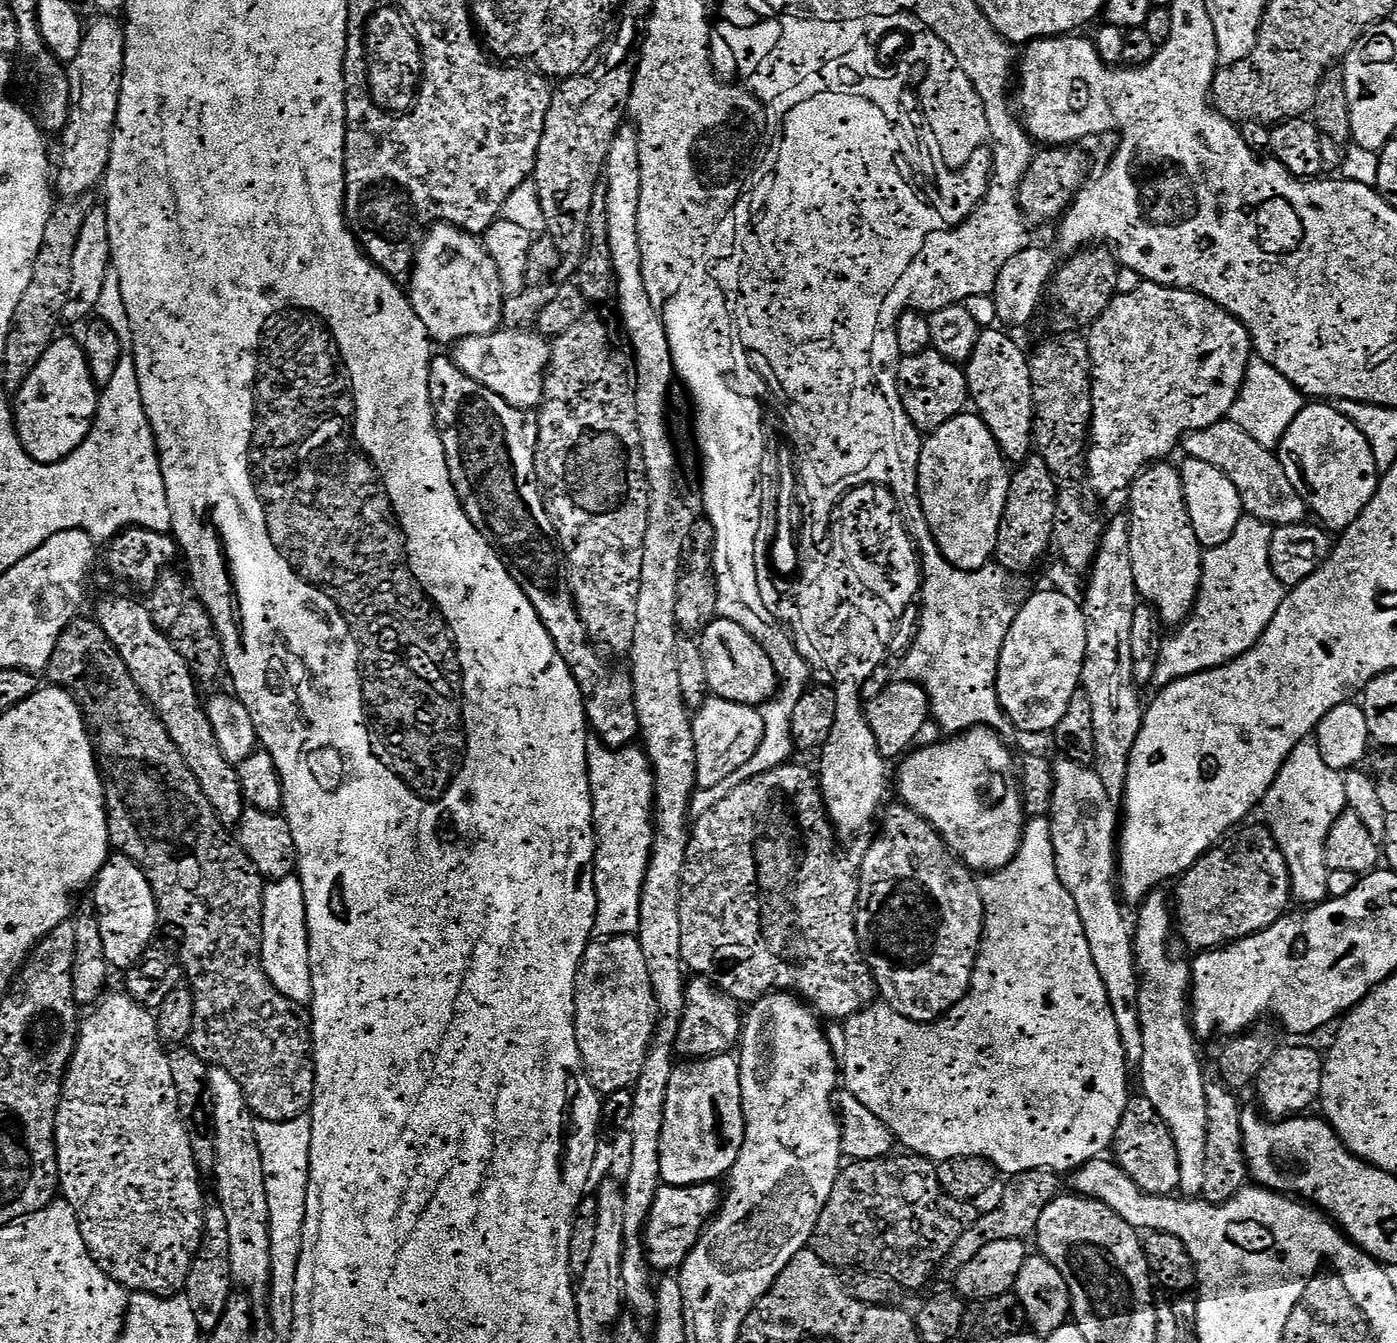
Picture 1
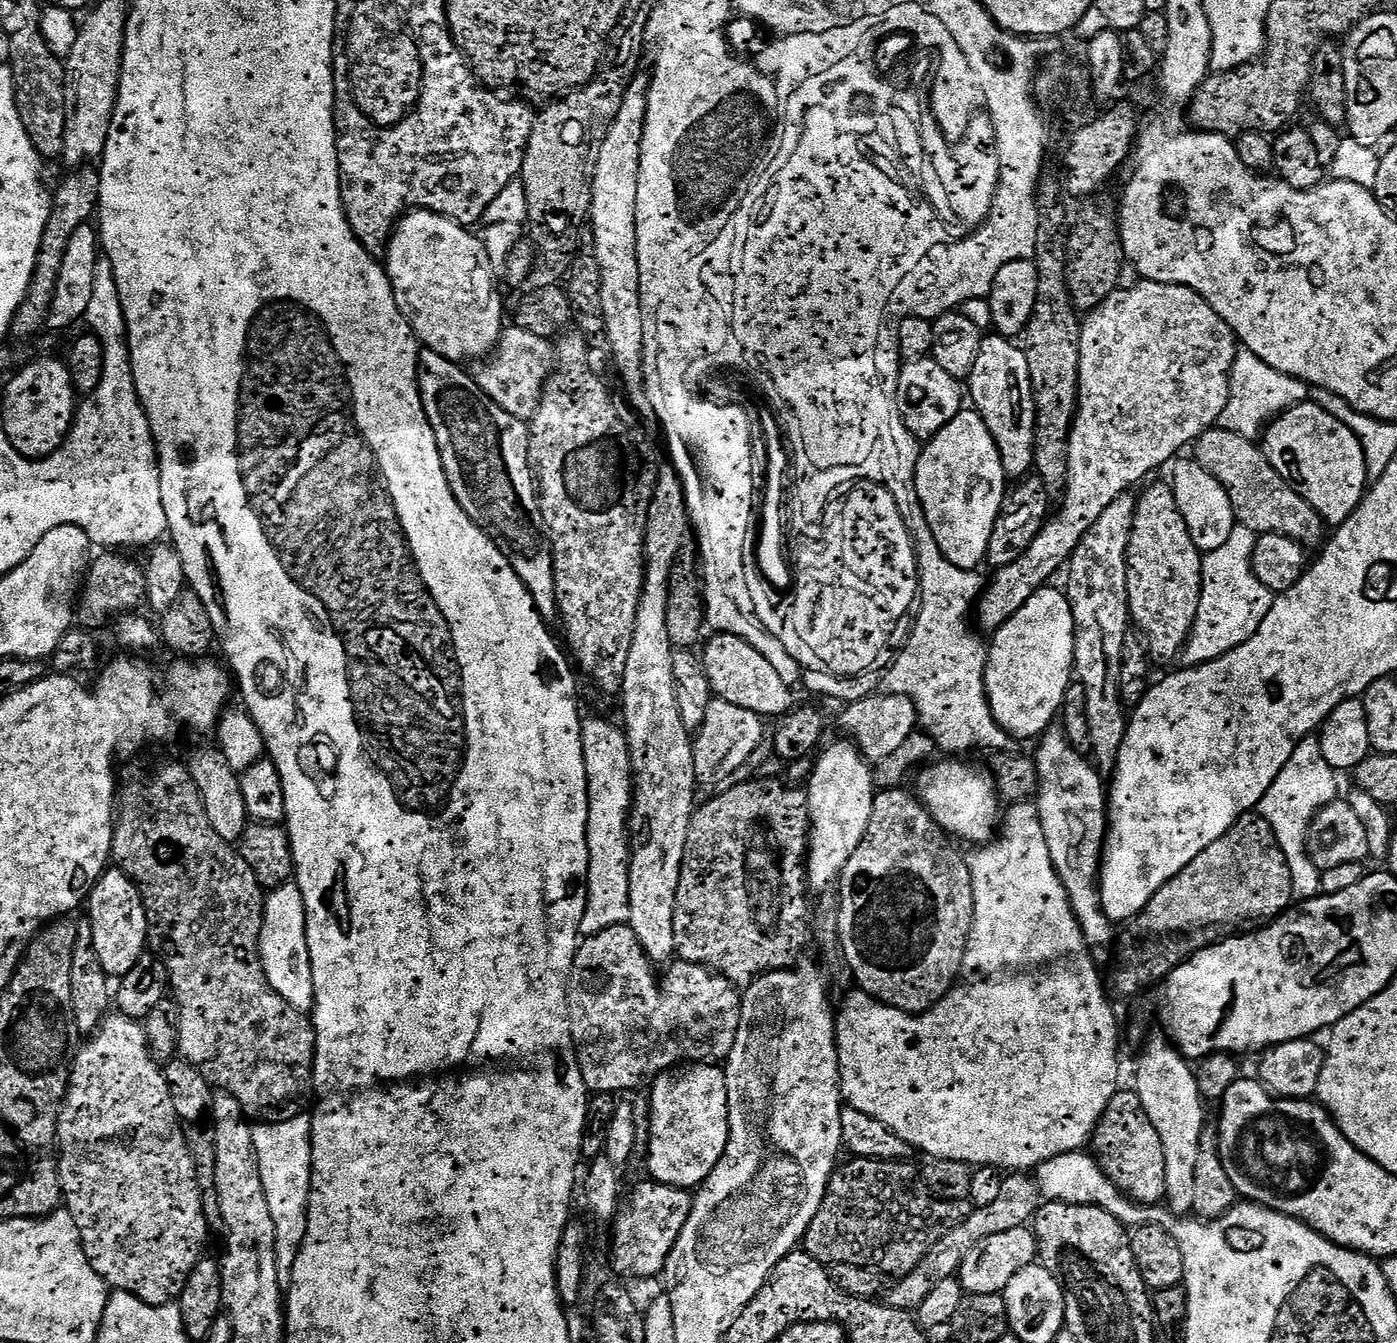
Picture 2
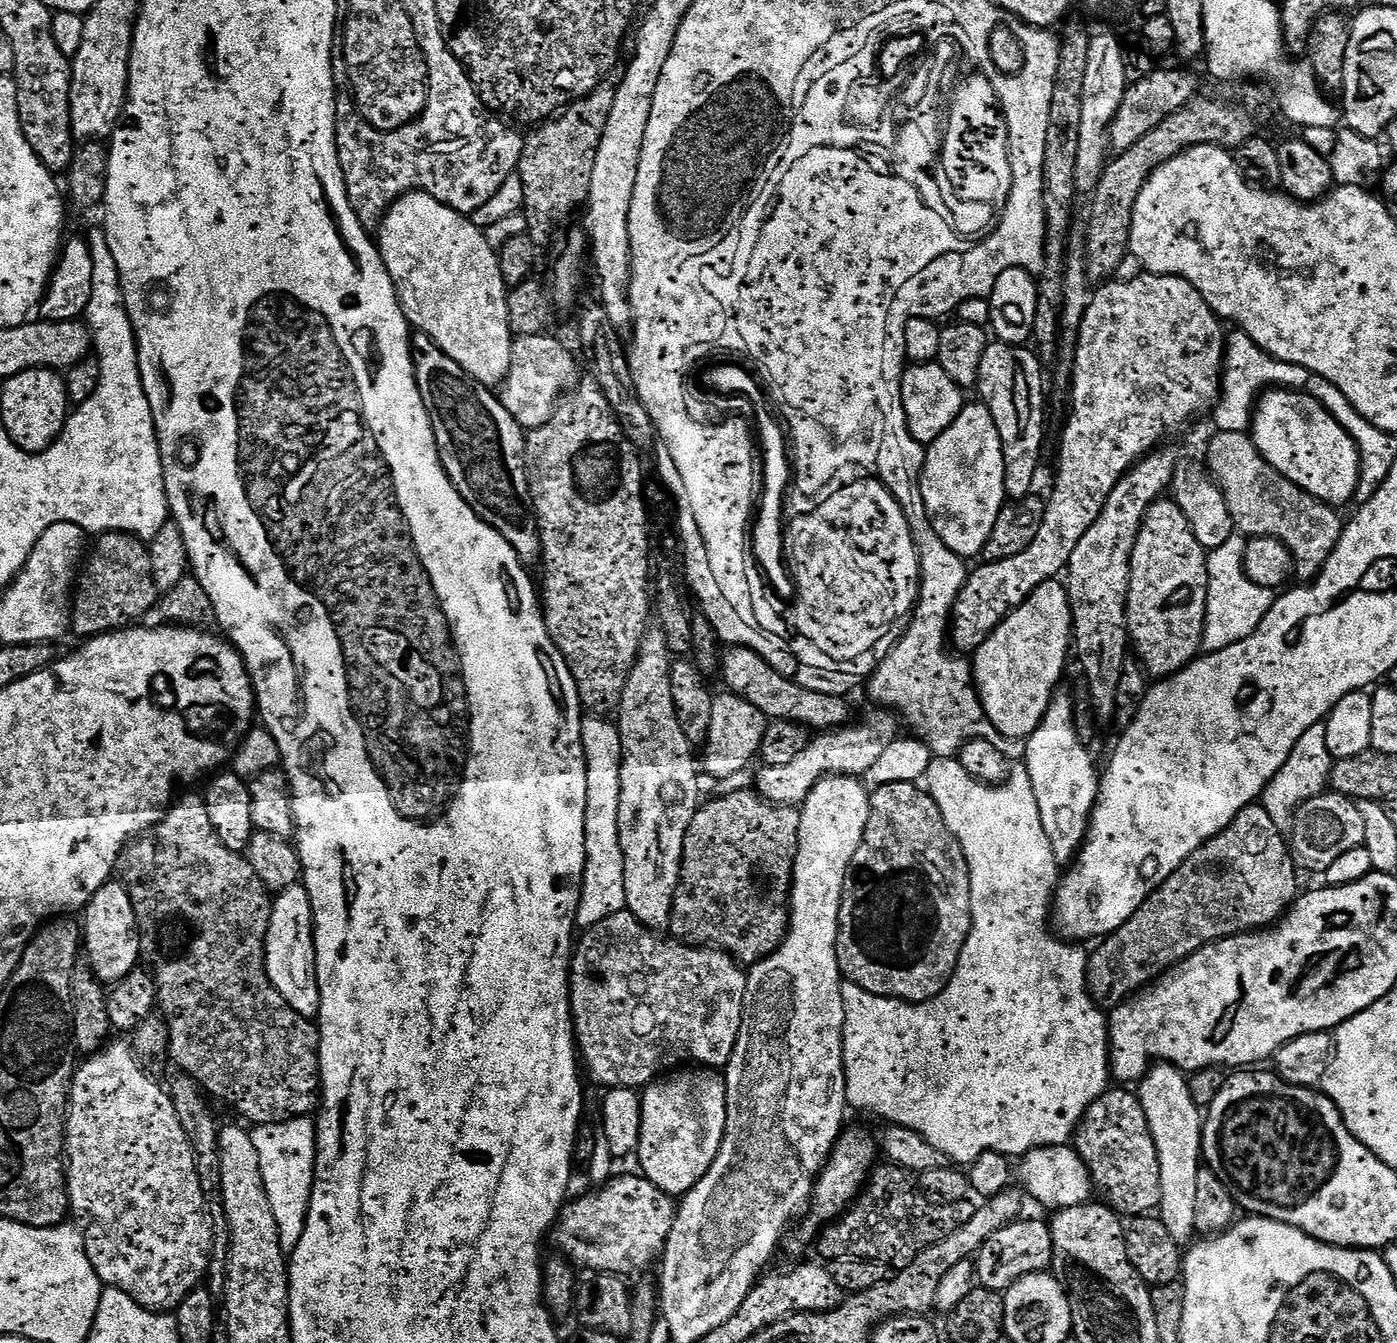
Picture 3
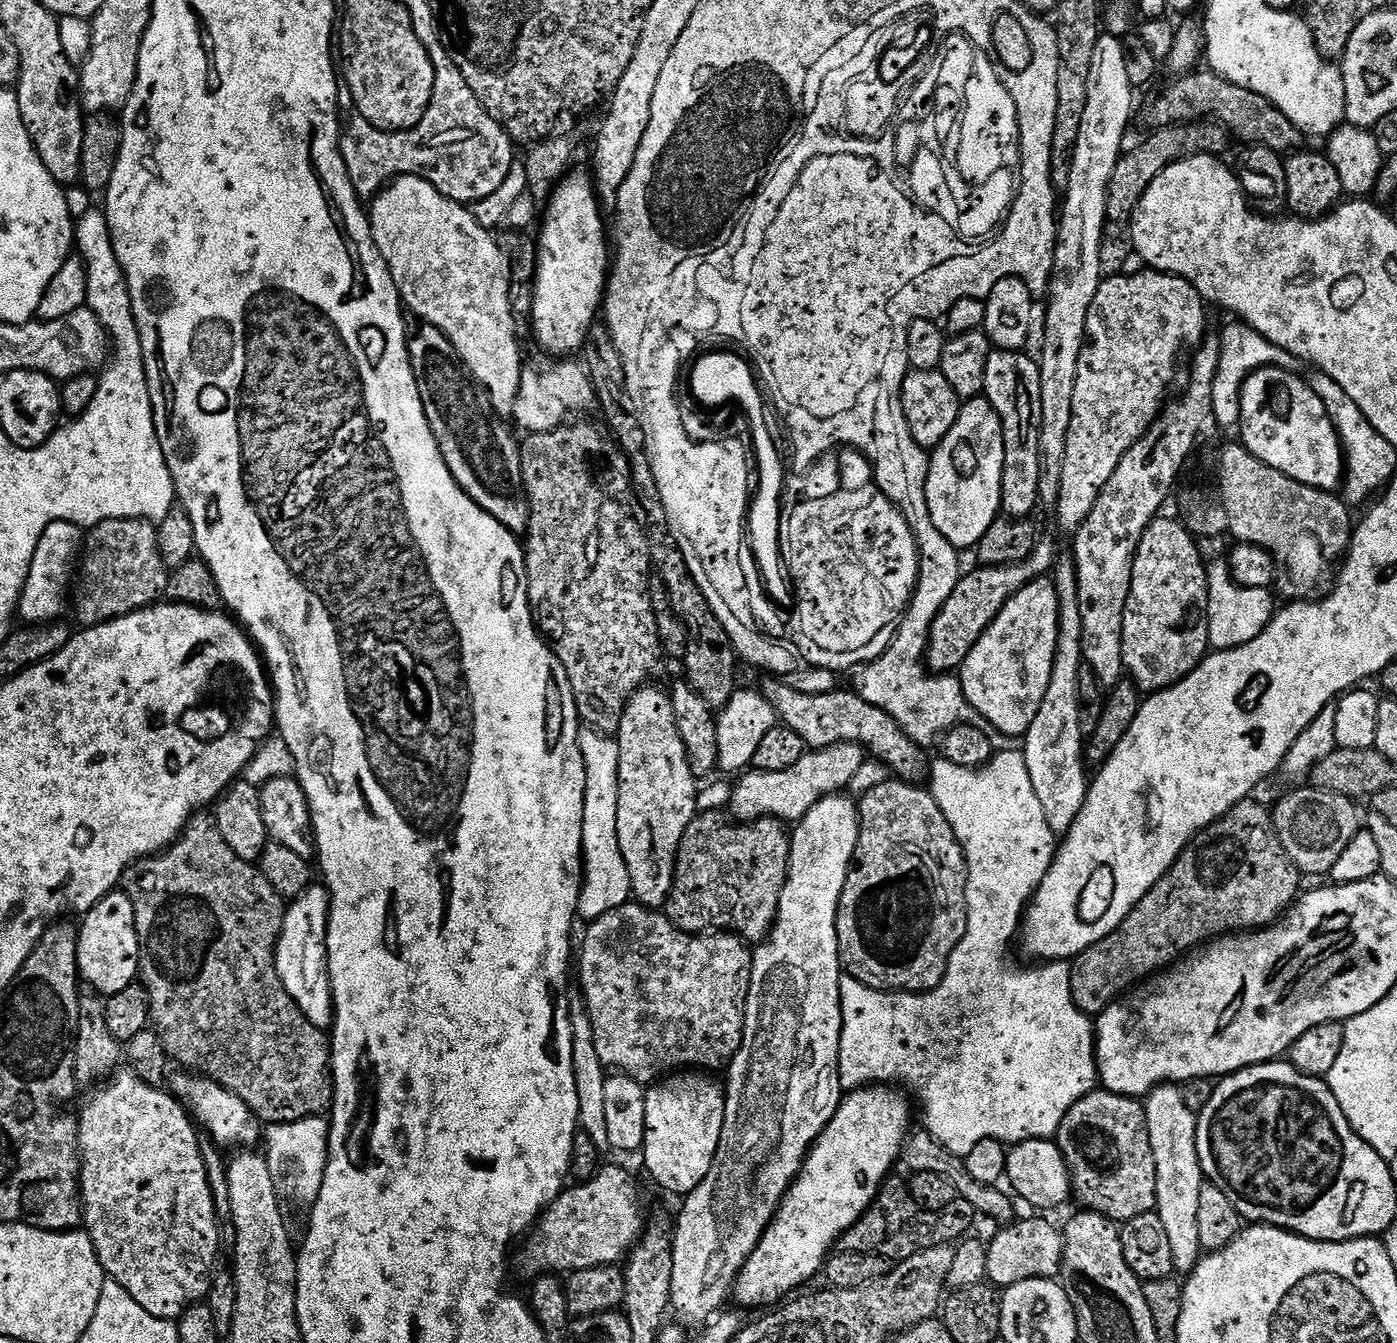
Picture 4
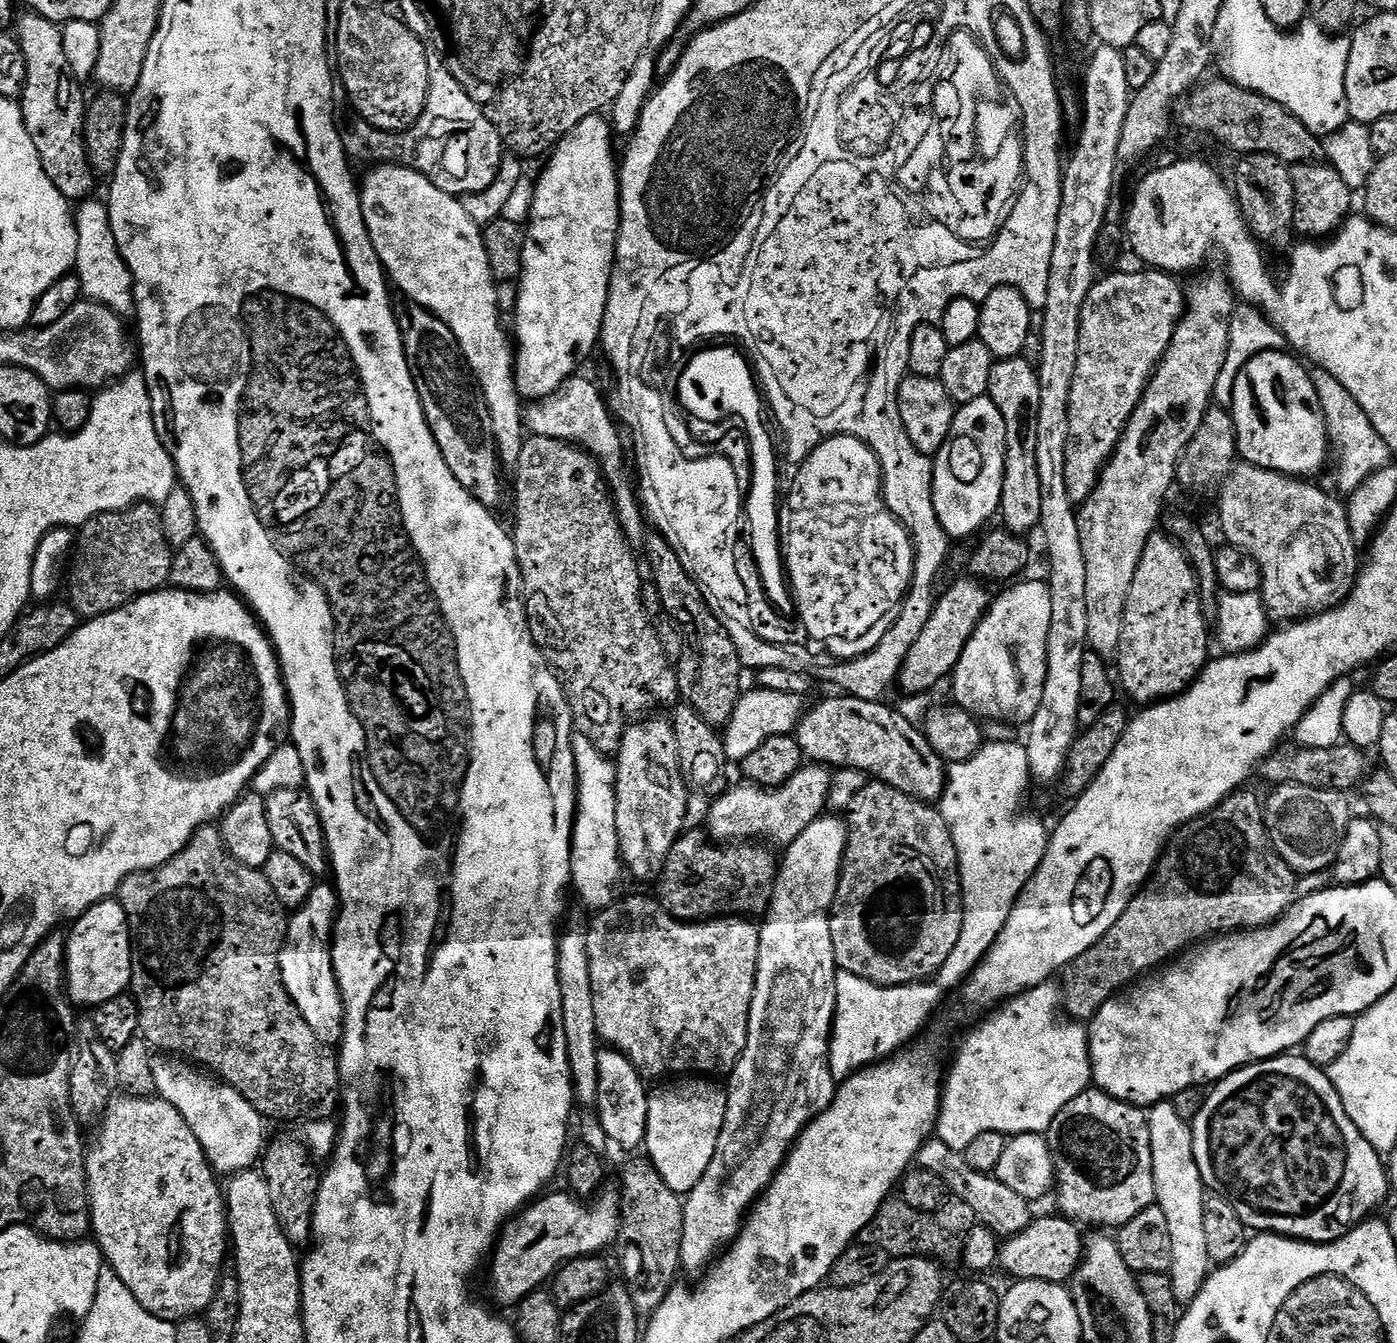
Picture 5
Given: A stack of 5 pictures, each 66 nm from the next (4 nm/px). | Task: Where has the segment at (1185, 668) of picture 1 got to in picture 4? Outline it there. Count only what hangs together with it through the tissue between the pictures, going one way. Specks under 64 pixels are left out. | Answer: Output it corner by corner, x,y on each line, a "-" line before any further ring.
1227,563
1208,568
1208,643
1213,649
1254,642
1272,621
1278,604
1272,601
1273,593
1267,588
1248,589
1236,584

